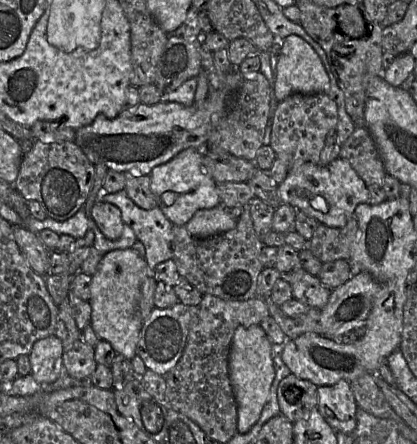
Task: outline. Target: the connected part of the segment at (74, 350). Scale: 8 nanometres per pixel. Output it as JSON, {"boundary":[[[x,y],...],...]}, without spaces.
{"boundary":[[[78,340],[63,353],[64,371],[78,380],[90,380],[97,367],[95,348],[84,340]]]}

